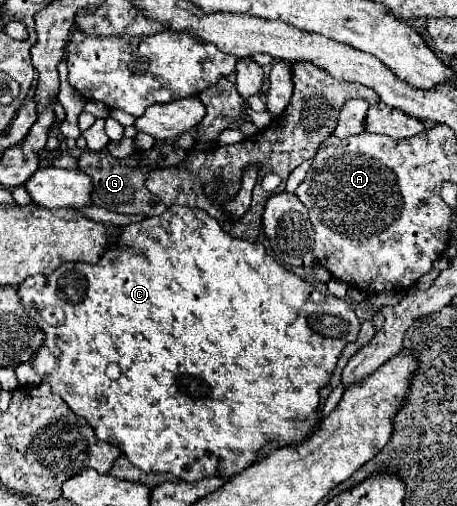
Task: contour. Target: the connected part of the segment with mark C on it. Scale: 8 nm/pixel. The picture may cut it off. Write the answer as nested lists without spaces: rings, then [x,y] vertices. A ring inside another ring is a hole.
[[[172,206],[160,216],[146,218],[140,224],[124,226],[120,240],[116,240],[102,254],[98,264],[62,264],[50,276],[36,274],[26,278],[18,292],[24,308],[28,310],[28,316],[46,332],[46,342],[32,360],[32,366],[42,376],[42,382],[48,382],[52,392],[58,394],[76,416],[82,416],[102,442],[118,446],[134,466],[144,472],[170,472],[186,482],[196,482],[208,476],[220,476],[228,480],[254,464],[266,444],[298,446],[310,438],[310,434],[320,428],[322,414],[318,390],[330,384],[338,356],[342,354],[344,346],[358,336],[360,330],[360,320],[350,304],[330,294],[318,292],[314,284],[308,284],[292,270],[280,266],[270,254],[266,254],[264,246],[226,234],[216,218],[210,218],[204,210],[184,206]],[[108,364],[120,366],[122,376],[118,380],[110,380],[106,376]]]

